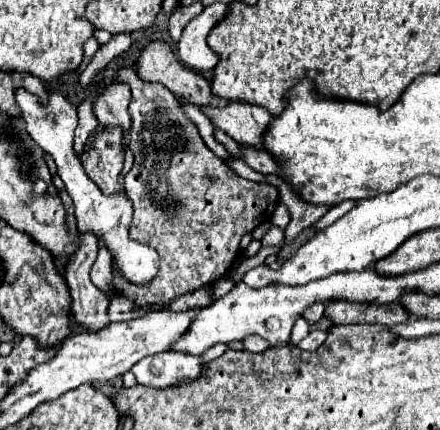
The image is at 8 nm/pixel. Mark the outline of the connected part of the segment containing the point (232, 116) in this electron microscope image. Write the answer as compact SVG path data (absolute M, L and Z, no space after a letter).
M231 100L223 108L201 106L201 112L209 116L215 128L225 130L235 142L249 142L249 146L259 148L261 148L261 134L271 120L271 114L265 108L241 100Z

